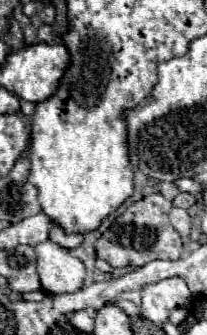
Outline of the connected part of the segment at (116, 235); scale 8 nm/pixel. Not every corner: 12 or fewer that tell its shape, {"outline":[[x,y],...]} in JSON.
{"outline":[[150,194],[94,242],[110,266],[178,260],[172,202]]}

